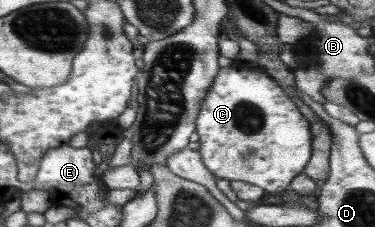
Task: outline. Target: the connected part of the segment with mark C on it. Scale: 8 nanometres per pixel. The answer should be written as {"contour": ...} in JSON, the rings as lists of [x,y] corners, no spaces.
{"contour":[[[236,59],[229,66],[220,67],[215,75],[201,103],[195,126],[203,164],[217,179],[243,180],[274,195],[290,188],[291,181],[302,174],[312,155],[310,122],[301,114],[295,102],[273,77],[266,72],[253,71],[250,65]]]}

